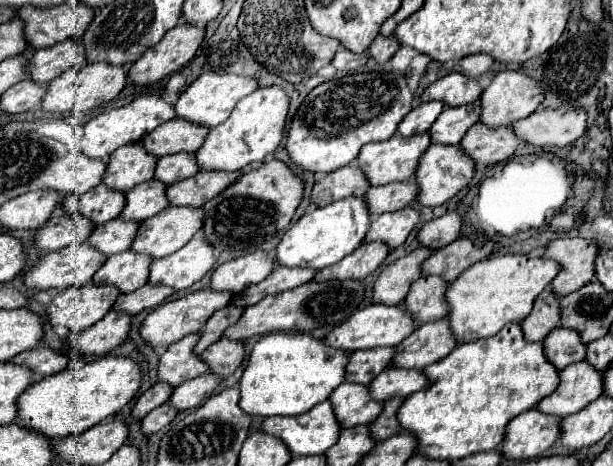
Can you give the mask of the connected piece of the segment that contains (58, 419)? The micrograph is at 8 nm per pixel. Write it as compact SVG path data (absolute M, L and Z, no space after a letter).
M101 358L85 366L71 366L53 376L37 380L17 398L17 420L27 430L59 440L71 434L83 434L107 416L117 414L139 390L141 372L131 358Z

